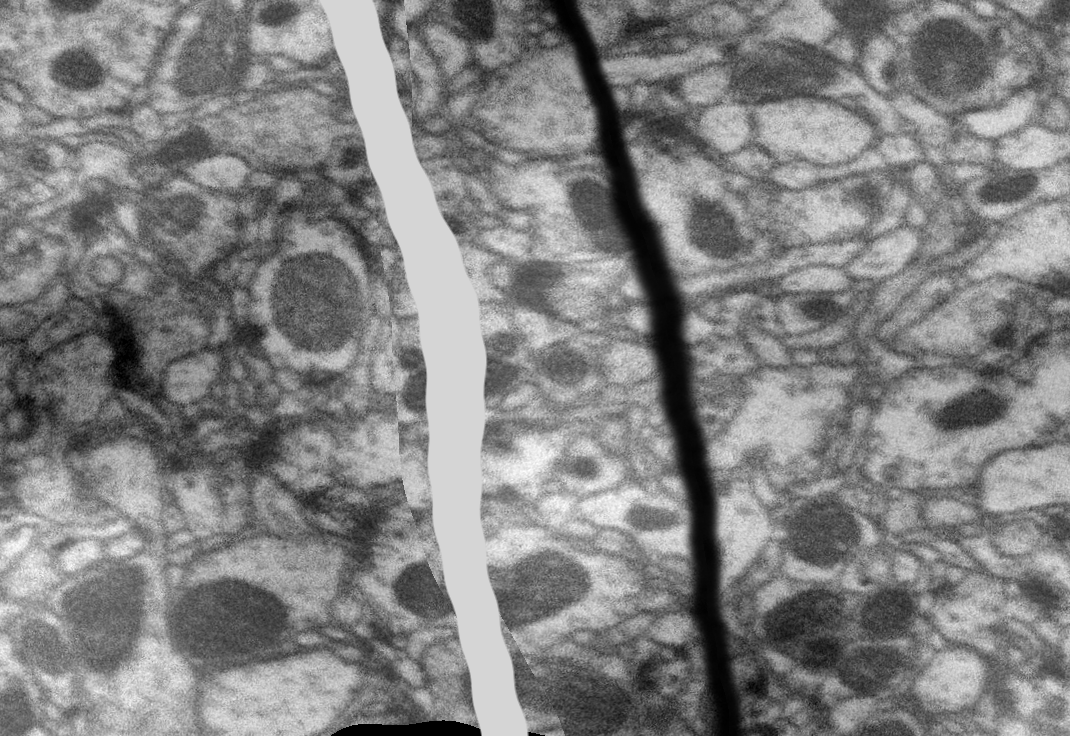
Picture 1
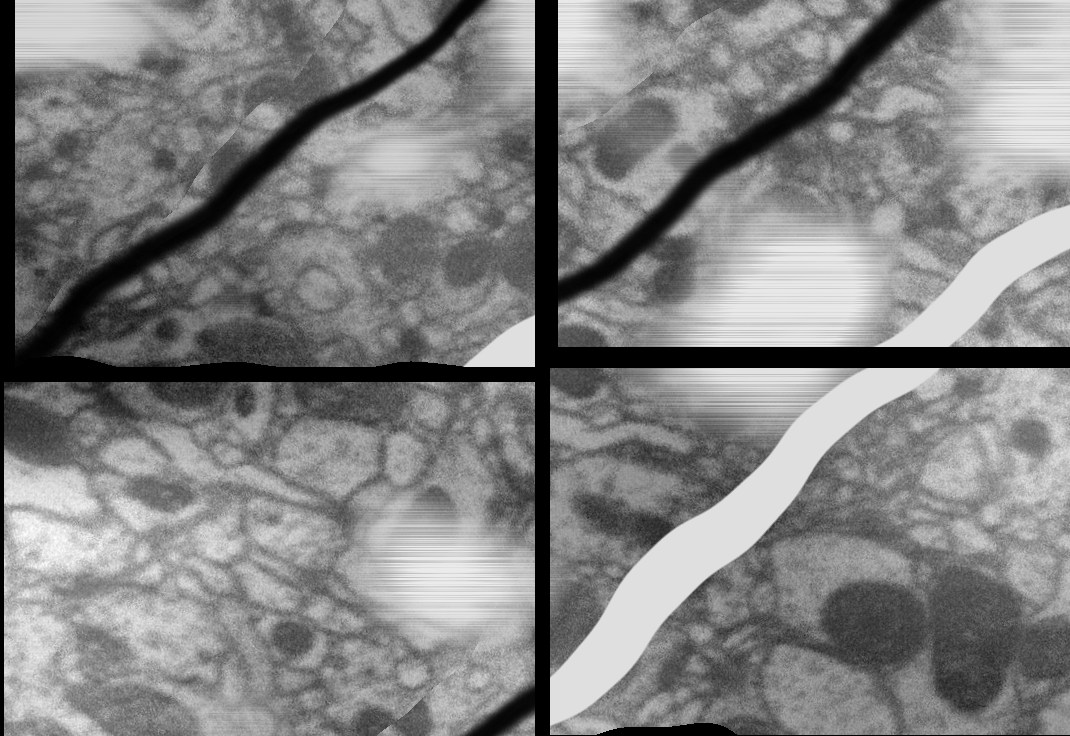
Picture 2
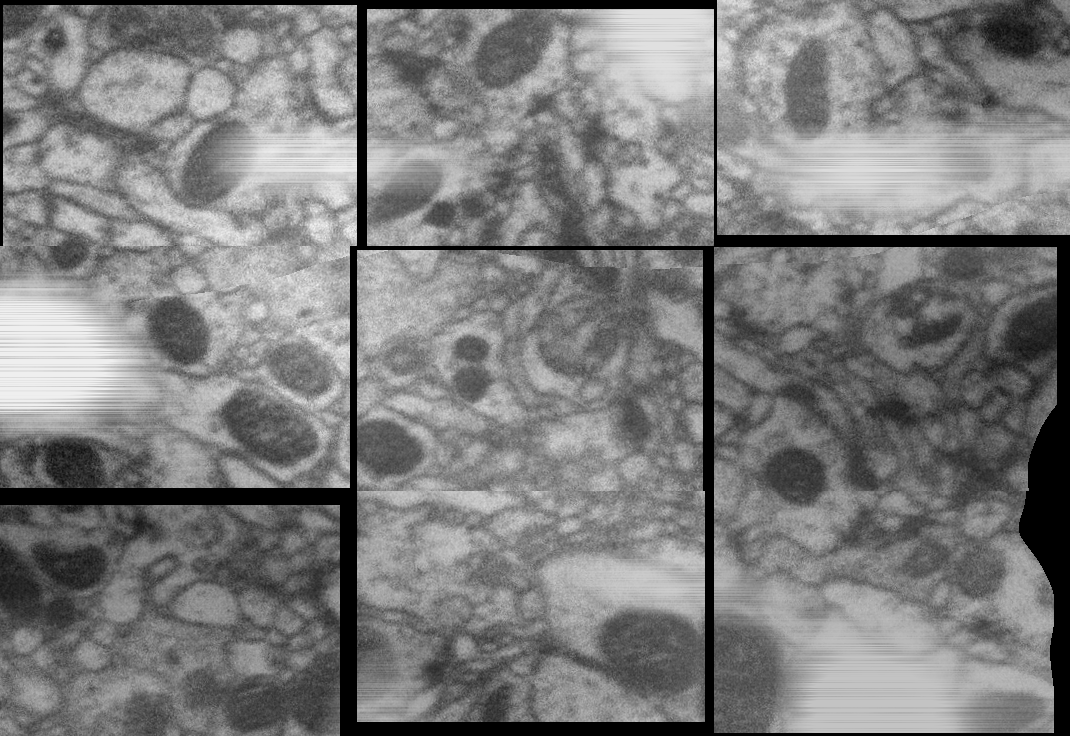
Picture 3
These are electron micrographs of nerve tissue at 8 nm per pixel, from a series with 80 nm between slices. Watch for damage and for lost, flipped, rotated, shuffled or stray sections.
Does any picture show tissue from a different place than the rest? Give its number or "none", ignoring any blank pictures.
none

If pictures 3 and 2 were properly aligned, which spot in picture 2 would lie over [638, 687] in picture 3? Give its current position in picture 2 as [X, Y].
[871, 667]

